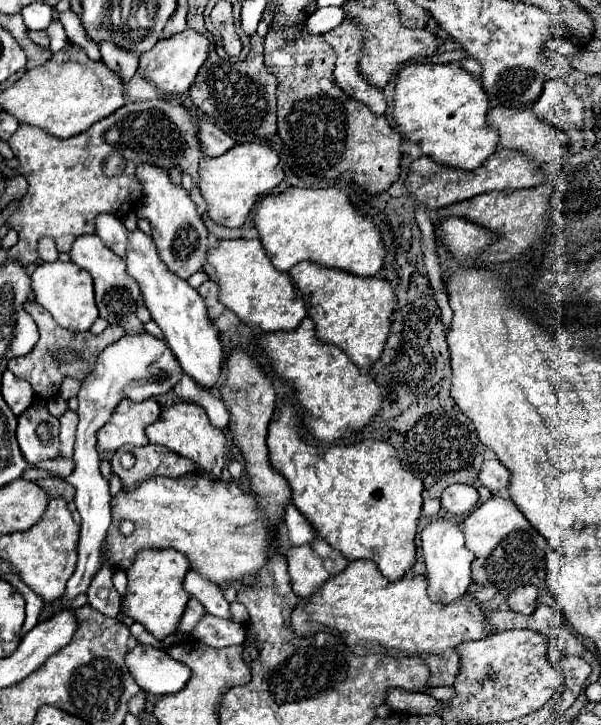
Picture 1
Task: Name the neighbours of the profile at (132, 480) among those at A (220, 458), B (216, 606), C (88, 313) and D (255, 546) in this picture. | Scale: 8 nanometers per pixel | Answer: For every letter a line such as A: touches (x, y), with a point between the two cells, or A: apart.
A: touches (178, 454)
B: apart
C: apart
D: touches (160, 475)

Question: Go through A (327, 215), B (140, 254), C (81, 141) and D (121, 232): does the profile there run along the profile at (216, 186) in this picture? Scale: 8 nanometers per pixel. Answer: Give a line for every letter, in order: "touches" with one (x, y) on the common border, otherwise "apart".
A: touches (258, 199)
B: apart
C: touches (198, 169)
D: apart

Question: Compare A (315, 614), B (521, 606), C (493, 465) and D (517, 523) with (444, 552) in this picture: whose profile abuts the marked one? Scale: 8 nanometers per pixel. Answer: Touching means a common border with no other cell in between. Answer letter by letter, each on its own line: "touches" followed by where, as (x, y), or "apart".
A: touches (439, 602)
B: apart
C: apart
D: touches (470, 550)

